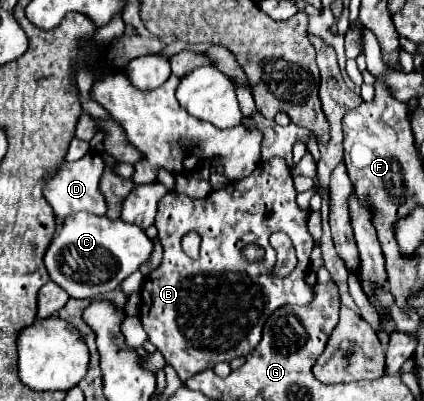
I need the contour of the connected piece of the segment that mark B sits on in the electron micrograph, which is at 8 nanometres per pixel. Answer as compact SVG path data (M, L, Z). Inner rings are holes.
M282 158L260 162L248 178L230 182L222 190L210 192L206 198L194 200L178 192L168 192L158 202L154 226L158 228L158 240L164 248L164 258L160 268L152 270L150 276L144 280L144 286L140 292L140 298L142 298L140 320L148 334L148 342L154 344L158 352L162 352L166 364L170 364L176 370L182 382L186 382L188 378L204 370L214 368L218 362L232 362L238 356L250 354L260 342L260 334L262 334L262 326L266 318L276 308L284 304L304 306L312 302L312 288L304 280L306 270L310 266L310 252L314 246L314 240L306 228L306 218L308 218L308 212L296 206L296 190L294 190L292 174ZM190 230L196 230L202 238L198 260L188 258L180 246L180 238ZM272 232L286 232L296 248L298 264L288 278L272 276L272 266L276 262L274 248L268 244L268 238ZM250 244L260 246L266 252L262 260L250 262L244 258L242 250Z

